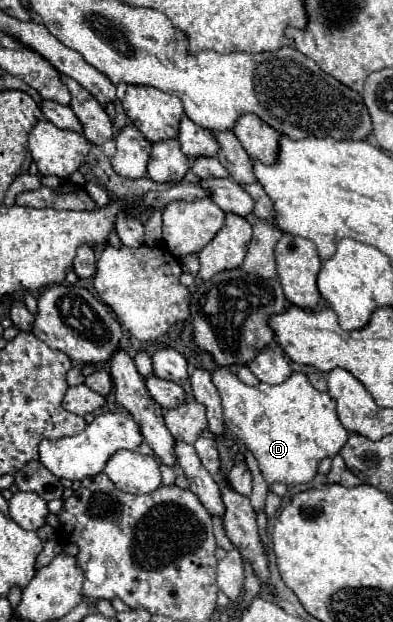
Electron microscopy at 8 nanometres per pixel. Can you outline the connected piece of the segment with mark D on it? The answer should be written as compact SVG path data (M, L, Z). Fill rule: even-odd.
M219 368L213 372L213 384L221 394L225 426L253 452L265 482L303 484L317 474L323 458L339 454L349 438L349 432L339 422L335 400L311 386L305 374L293 372L283 384L247 386L237 376Z

